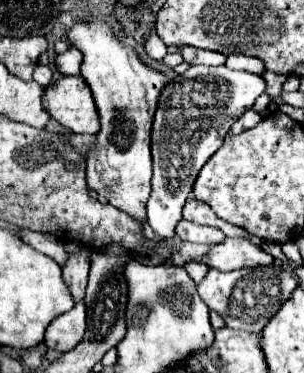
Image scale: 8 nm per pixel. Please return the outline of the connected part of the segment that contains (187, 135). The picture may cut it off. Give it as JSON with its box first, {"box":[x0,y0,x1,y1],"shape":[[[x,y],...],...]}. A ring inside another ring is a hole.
{"box":[147,66,263,239],"shape":[[[191,66],[185,74],[173,76],[165,84],[153,116],[153,192],[147,202],[147,223],[157,237],[171,239],[175,236],[175,226],[183,218],[183,206],[199,170],[221,148],[233,122],[239,120],[263,92],[263,76],[229,70],[227,66]]]}

